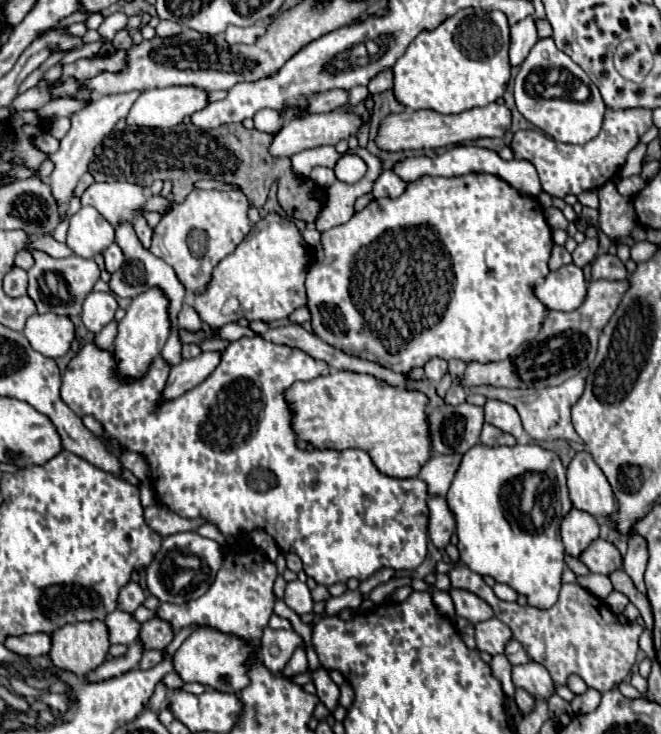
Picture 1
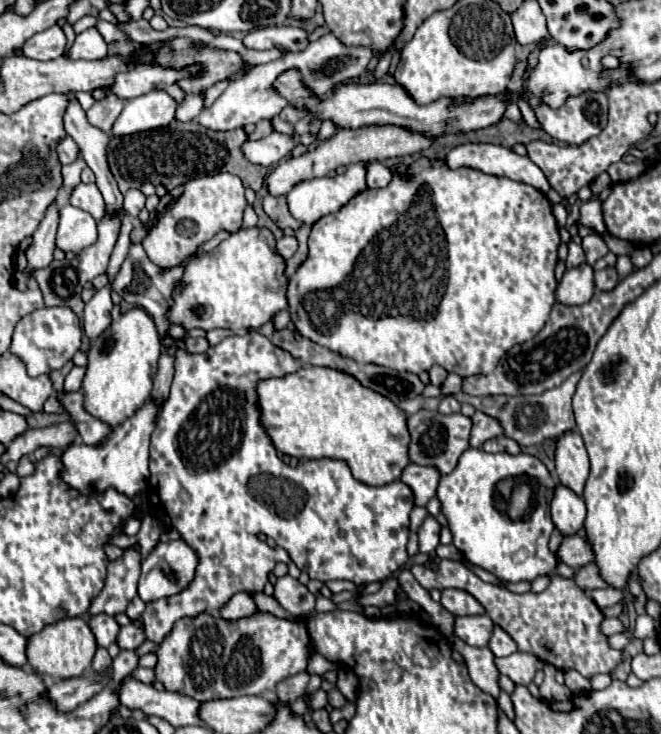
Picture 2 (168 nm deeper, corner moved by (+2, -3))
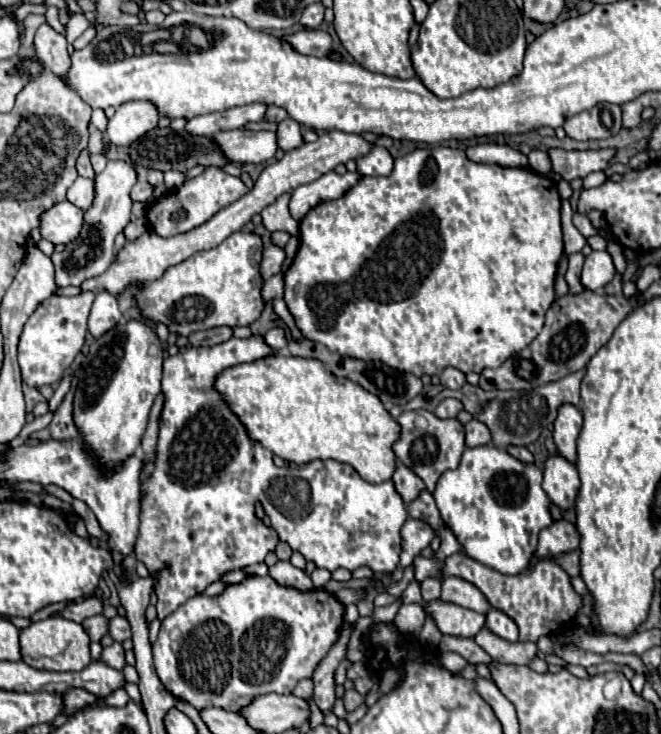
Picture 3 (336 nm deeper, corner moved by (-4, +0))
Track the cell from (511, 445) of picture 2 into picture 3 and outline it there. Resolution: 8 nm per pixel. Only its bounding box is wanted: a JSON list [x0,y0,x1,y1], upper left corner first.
[507,446,533,464]

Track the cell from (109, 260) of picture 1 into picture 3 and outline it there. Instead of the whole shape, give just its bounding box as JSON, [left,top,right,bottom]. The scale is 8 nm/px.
[19,292,93,388]

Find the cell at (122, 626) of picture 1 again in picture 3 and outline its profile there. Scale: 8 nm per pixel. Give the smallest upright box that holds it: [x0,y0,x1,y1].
[81,614,107,642]

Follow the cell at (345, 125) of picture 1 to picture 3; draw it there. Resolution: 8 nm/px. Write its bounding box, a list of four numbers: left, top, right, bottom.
[213,130,277,162]

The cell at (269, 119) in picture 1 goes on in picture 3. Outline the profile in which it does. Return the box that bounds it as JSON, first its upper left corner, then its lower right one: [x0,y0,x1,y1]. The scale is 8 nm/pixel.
[277,120,303,152]

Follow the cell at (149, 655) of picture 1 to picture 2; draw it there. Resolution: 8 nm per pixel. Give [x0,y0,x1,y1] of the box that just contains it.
[111,651,139,681]

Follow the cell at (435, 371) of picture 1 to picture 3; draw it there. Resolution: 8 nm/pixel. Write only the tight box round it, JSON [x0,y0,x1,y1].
[441,368,467,390]

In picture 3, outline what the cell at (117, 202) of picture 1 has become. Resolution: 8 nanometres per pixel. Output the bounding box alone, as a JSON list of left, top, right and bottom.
[67,178,95,210]

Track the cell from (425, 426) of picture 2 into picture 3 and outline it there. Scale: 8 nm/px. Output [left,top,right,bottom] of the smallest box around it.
[393,410,465,490]

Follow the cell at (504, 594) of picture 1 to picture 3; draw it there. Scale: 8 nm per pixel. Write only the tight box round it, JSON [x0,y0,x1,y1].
[533,520,579,562]

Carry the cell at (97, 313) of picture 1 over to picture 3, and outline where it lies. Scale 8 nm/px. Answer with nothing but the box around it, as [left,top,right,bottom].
[89,292,121,338]

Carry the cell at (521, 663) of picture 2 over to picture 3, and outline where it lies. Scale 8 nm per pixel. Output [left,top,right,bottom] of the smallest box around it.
[475,628,537,664]

